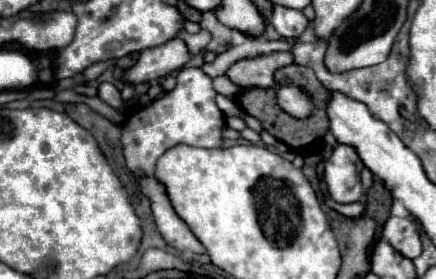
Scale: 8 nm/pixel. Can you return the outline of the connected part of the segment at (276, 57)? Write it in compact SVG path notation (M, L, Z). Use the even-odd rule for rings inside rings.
M273 52L267 56L243 58L237 60L229 70L227 76L241 88L271 88L273 74L281 66L289 66L293 56L289 52Z

